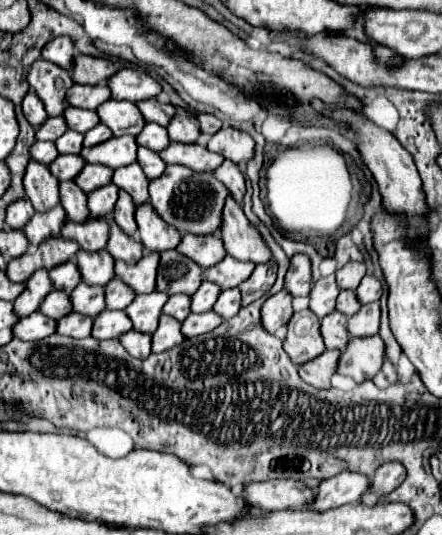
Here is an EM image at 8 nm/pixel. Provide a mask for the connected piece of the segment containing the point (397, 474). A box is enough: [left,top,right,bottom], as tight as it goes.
[371,461,407,495]

